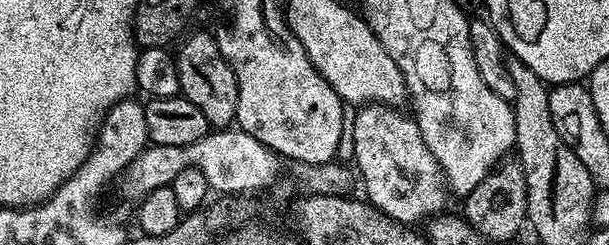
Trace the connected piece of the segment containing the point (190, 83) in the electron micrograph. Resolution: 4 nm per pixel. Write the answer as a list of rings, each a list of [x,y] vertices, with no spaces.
[[[200,31],[197,35],[191,35],[179,44],[180,51],[176,55],[180,94],[190,101],[190,105],[200,110],[202,117],[206,117],[209,128],[231,128],[236,123],[238,109],[238,81],[234,77],[234,69],[226,57],[222,57],[222,49],[218,49],[215,34],[208,32],[207,35]]]

